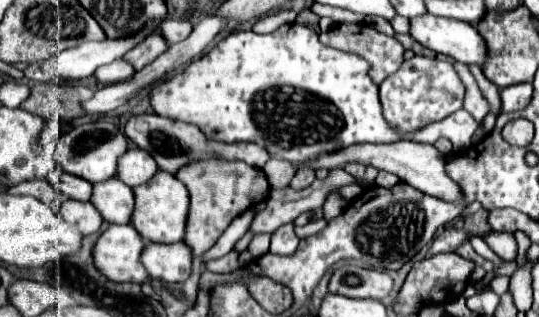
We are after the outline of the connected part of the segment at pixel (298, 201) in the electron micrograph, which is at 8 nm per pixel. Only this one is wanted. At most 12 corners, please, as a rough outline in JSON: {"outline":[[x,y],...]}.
{"outline":[[333,170],[305,190],[275,188],[255,216],[255,234],[275,232],[323,206],[323,192],[355,178]]}

